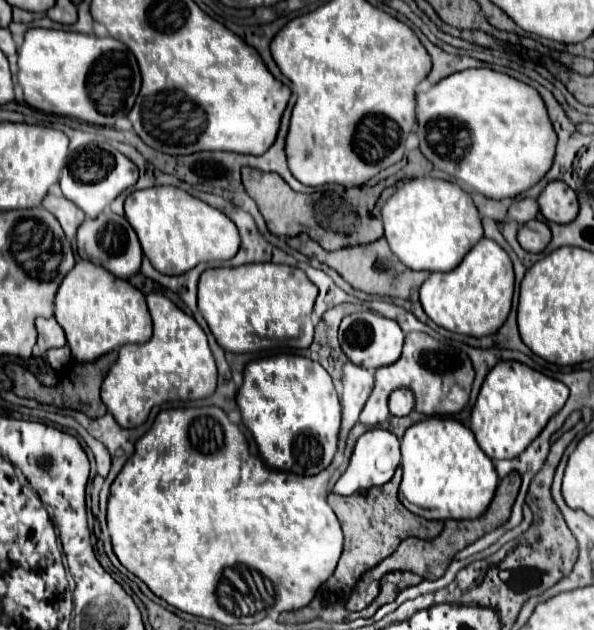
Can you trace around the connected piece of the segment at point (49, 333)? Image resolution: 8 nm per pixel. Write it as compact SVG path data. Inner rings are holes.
M39 317L35 325L37 325L37 333L39 333L39 341L37 341L39 355L43 355L47 349L57 349L67 343L63 329L59 327L59 323L53 317L51 319Z

